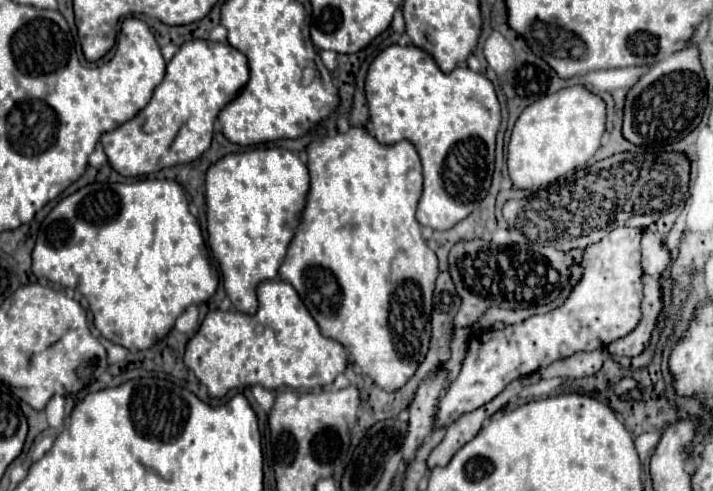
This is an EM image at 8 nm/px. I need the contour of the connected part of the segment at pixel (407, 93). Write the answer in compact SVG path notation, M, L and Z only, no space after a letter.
M391 45L371 63L365 79L365 95L371 122L369 133L383 145L395 145L399 139L407 139L421 157L425 185L417 207L417 221L435 231L447 231L471 215L485 199L495 169L495 137L501 125L501 105L493 83L469 67L455 67L445 75L423 49L415 45Z

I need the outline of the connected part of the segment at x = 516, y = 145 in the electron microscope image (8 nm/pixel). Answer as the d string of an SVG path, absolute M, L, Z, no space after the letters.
M583 85L561 89L559 93L543 97L535 101L535 105L529 105L515 121L509 141L507 169L513 185L517 189L535 192L576 172L579 165L587 163L599 149L601 137L605 133L605 123L605 101Z

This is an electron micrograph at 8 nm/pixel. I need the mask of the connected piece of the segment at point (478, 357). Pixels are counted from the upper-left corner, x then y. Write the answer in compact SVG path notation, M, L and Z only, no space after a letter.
M617 227L599 243L585 247L583 277L561 307L545 315L533 315L519 325L507 325L501 331L485 331L469 341L461 373L441 399L437 425L451 425L463 413L489 403L521 375L531 375L577 351L607 347L615 339L631 333L641 321L641 277L641 229Z

